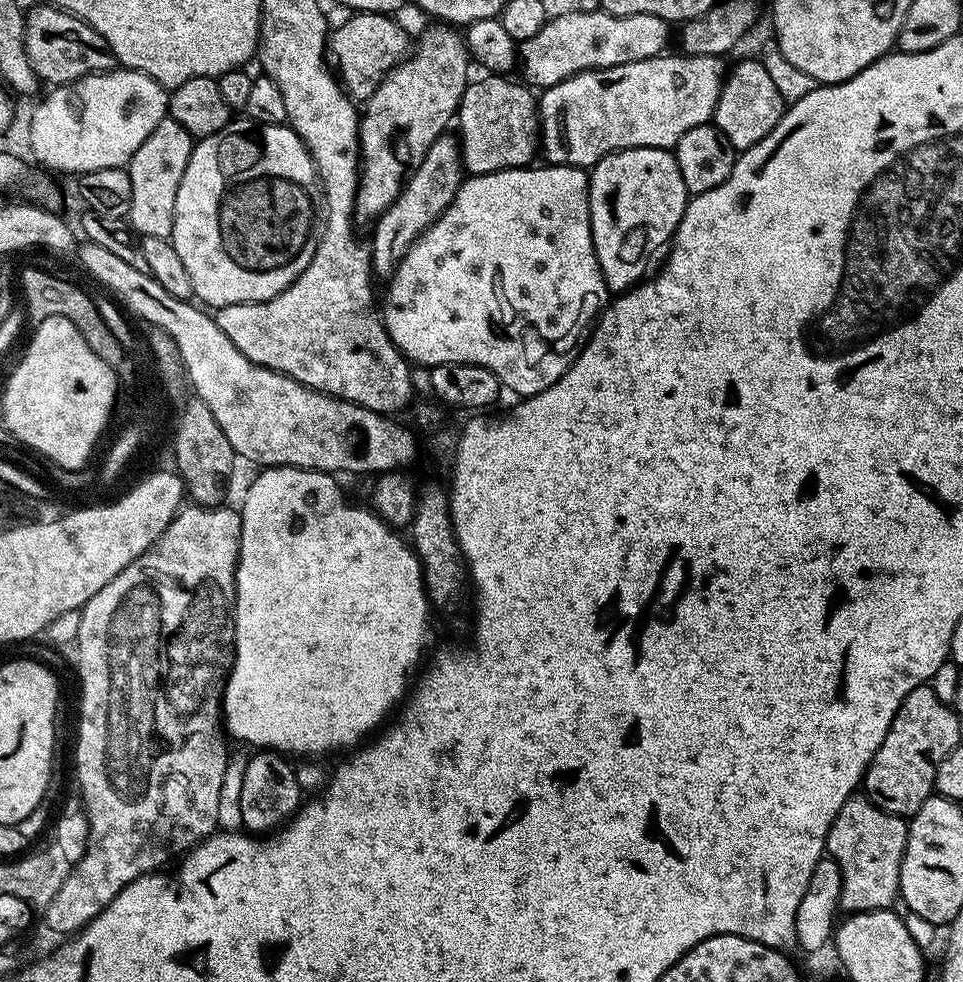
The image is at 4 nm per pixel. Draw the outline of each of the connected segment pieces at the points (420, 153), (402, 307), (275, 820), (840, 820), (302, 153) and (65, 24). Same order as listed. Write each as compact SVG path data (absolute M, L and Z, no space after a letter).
M432 26L436 28L428 28L420 36L420 41L415 41L414 51L407 58L400 61L393 68L392 73L380 83L378 90L374 90L374 94L363 105L362 115L360 116L360 149L358 151L358 183L356 186L356 205L354 216L357 221L368 220L375 221L377 216L384 213L394 202L394 198L398 198L398 194L404 189L404 183L408 180L408 175L418 166L418 162L422 162L422 158L426 158L426 150L430 150L430 146L442 135L445 135L447 124L453 123L457 108L460 107L460 99L464 93L464 89L470 83L470 75L468 76L468 64L470 65L470 57L468 54L468 46L464 43L463 35L455 27L452 26Z
M564 164L536 167L507 168L485 176L468 176L461 183L458 194L454 194L454 202L450 202L448 209L408 247L406 254L400 259L387 281L388 293L385 294L384 300L382 296L384 328L405 360L413 365L425 364L425 369L428 370L437 368L439 364L482 366L490 370L490 374L498 377L507 391L509 388L510 391L517 392L517 397L520 398L533 396L554 386L554 382L558 382L558 378L562 378L562 374L566 374L568 367L576 361L576 355L587 344L592 329L610 296L604 284L604 275L600 273L600 263L592 241L588 209L589 173L582 168L567 168Z
M260 750L247 757L245 778L242 783L241 808L242 824L249 833L275 833L283 828L301 807L302 793L291 759L285 758L276 750Z
M853 794L844 803L842 810L838 810L838 818L834 818L828 831L826 852L831 859L838 862L838 866L842 870L840 907L845 913L878 912L891 909L895 900L897 903L898 897L901 895L900 867L904 861L908 829L909 825L906 823L905 817L882 811L878 806L874 806L864 794Z
M236 118L218 134L197 139L190 162L186 162L186 174L178 182L170 237L178 258L186 265L186 274L190 274L193 297L201 305L212 304L217 309L228 304L257 304L282 294L314 258L312 223L317 223L318 208L312 205L312 195L317 192L312 156L287 123L257 124L254 120Z
M51 3L40 4L37 8L27 9L24 18L24 41L26 42L26 54L30 58L30 66L34 70L37 81L48 83L48 86L59 86L80 80L84 76L92 76L95 72L111 72L117 67L118 61L114 50L85 20L80 20L71 12L65 12Z

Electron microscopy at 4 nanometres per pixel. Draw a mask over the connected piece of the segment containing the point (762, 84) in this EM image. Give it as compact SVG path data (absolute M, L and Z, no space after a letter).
M763 59L740 60L733 68L731 65L727 73L711 123L727 138L732 148L753 148L762 142L762 138L766 138L766 134L770 134L770 130L774 130L774 126L778 126L784 117L785 107L782 94L778 94Z

